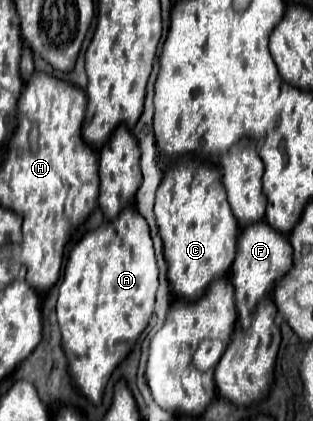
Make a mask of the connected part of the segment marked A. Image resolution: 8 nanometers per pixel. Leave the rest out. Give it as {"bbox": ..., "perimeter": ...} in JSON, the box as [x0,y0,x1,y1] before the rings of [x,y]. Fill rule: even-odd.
{"bbox":[57,204,157,402],"perimeter":[[[133,204],[125,206],[117,218],[105,220],[99,228],[83,234],[83,238],[69,250],[63,284],[59,286],[57,300],[57,320],[63,336],[65,356],[69,362],[69,372],[73,382],[91,402],[101,402],[103,390],[109,382],[115,366],[127,356],[135,340],[147,326],[157,292],[157,260],[153,254],[153,242],[149,236],[149,226],[145,218],[137,212]]]}

